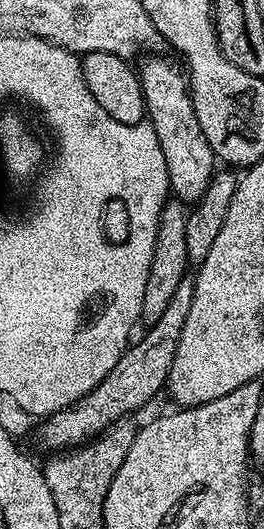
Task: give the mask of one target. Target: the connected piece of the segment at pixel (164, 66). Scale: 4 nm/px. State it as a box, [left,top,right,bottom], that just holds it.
[139,59,218,203]

